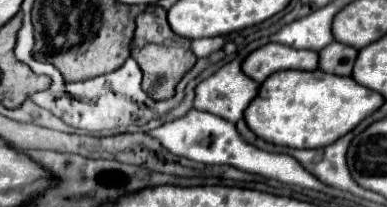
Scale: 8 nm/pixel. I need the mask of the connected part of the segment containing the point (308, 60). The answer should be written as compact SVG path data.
M268 43L252 51L242 63L242 71L246 71L246 75L250 75L256 83L262 83L268 75L282 71L282 69L314 71L318 69L318 53L296 51L280 43Z

